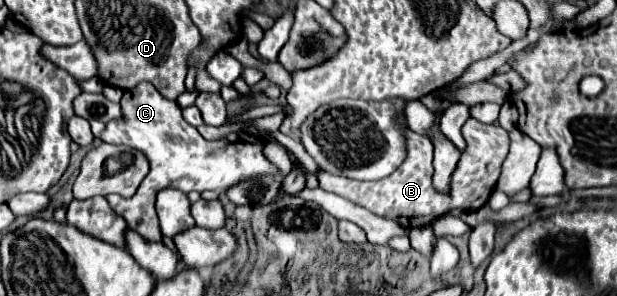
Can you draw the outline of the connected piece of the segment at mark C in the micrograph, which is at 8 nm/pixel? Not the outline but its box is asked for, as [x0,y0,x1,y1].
[100,81,282,241]

